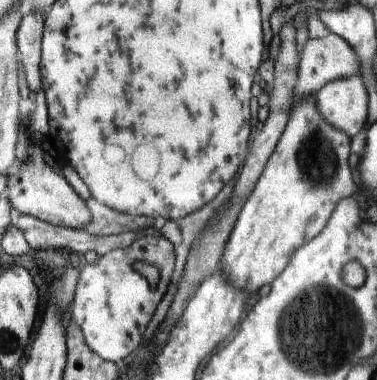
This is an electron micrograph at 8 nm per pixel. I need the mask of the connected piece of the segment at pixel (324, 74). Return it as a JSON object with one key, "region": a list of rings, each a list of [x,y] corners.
{"region":[[[329,33],[326,38],[310,38],[304,44],[300,54],[299,80],[295,87],[295,104],[299,103],[307,95],[316,95],[326,84],[331,81],[349,78],[361,72],[361,65],[351,45],[340,36]]]}

